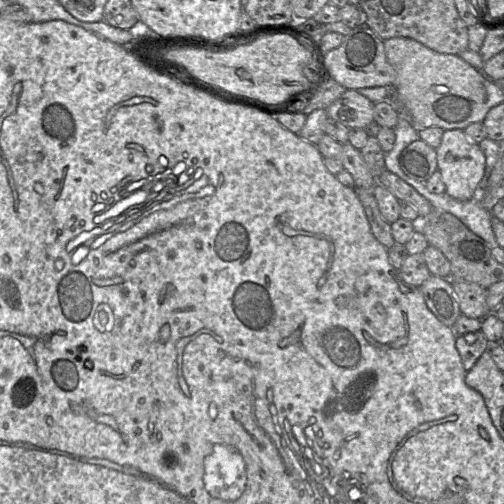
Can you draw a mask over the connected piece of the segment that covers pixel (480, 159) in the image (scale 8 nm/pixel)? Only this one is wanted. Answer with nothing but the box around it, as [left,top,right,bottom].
[436,129,486,201]

